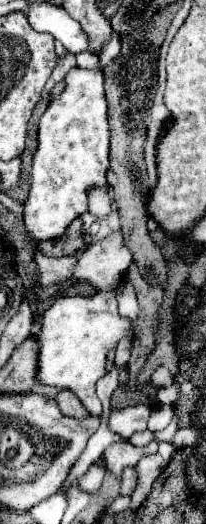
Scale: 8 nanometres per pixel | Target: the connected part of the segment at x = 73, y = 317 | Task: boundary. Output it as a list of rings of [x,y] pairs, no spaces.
[[[113,291],[105,293],[95,293],[93,297],[61,297],[57,299],[41,317],[39,329],[33,331],[33,339],[37,341],[37,383],[49,385],[49,387],[59,387],[59,389],[69,389],[73,391],[83,405],[89,409],[91,415],[101,415],[101,401],[95,395],[95,383],[107,373],[105,363],[107,363],[107,353],[109,349],[117,347],[119,339],[129,331],[129,321],[119,317],[117,313],[117,299]]]

